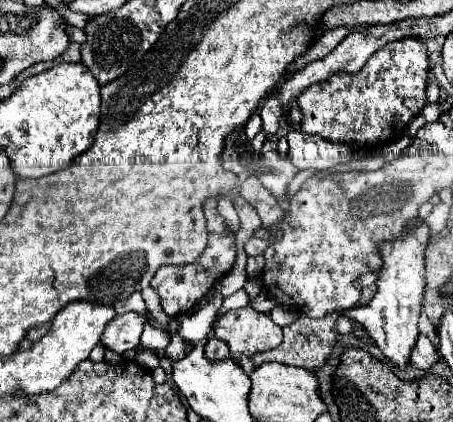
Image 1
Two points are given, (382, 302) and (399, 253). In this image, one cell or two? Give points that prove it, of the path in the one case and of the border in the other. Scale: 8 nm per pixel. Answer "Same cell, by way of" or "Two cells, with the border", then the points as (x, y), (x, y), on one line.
Same cell, by way of (390, 278)

